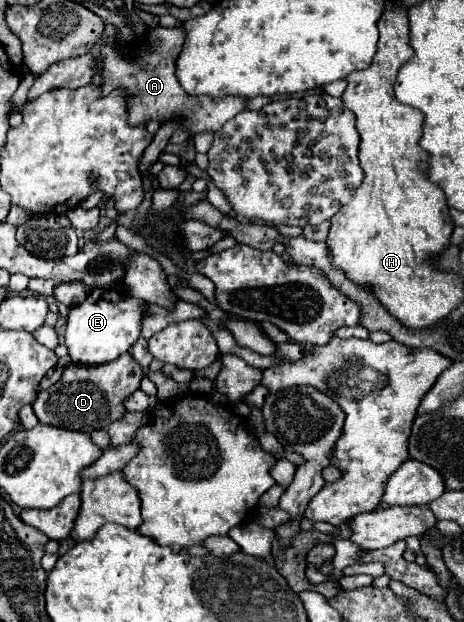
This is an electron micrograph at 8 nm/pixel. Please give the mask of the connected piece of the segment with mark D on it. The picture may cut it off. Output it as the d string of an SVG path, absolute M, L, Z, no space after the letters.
M121 355L115 363L105 363L99 367L85 367L85 365L69 365L63 371L63 377L45 391L39 391L33 411L39 423L55 425L71 431L91 433L97 429L107 429L113 421L121 419L125 411L125 397L139 389L139 381L143 379L143 371L131 355Z

